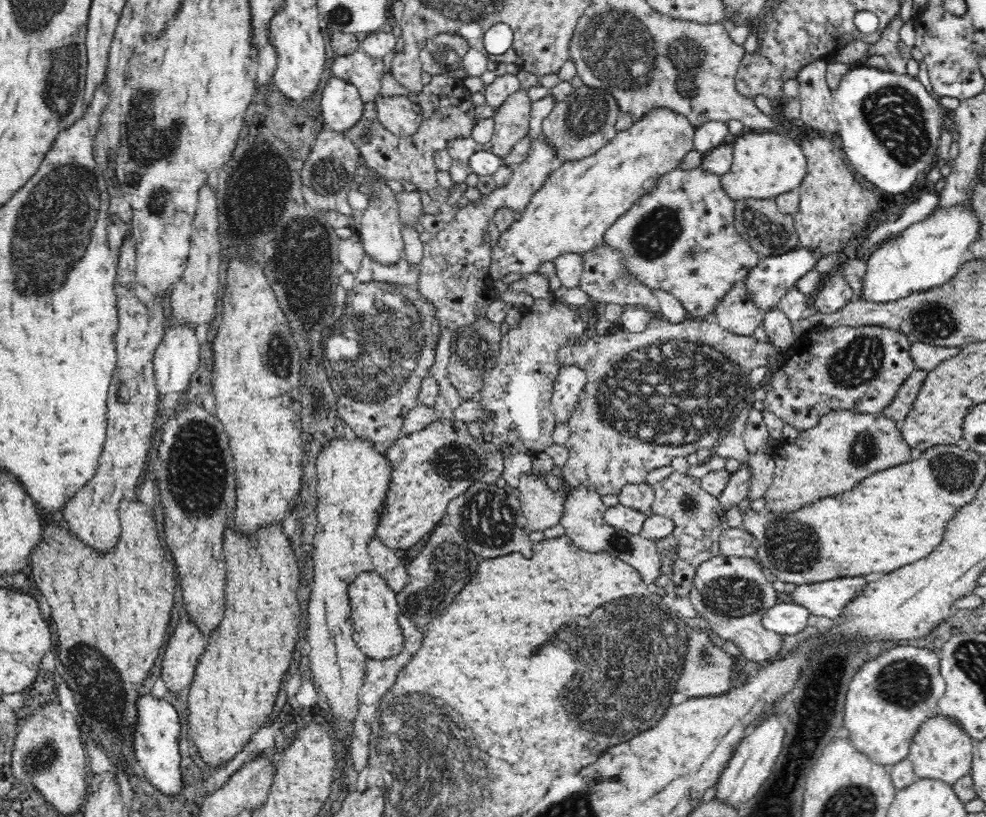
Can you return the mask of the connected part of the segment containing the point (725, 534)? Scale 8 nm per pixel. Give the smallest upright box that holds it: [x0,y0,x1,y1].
[719,526,759,558]

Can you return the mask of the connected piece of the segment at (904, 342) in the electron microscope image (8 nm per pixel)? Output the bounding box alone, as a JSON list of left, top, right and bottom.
[763,326,917,431]

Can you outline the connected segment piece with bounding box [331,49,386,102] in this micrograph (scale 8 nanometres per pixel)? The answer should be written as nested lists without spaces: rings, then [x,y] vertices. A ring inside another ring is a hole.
[[[356,50],[343,57],[335,57],[332,62],[332,75],[351,82],[360,93],[362,101],[376,99],[384,74],[384,57],[376,58],[364,50]]]

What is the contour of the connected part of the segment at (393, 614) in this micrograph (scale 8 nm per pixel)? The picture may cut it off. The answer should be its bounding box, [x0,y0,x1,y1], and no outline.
[347,568,404,661]

